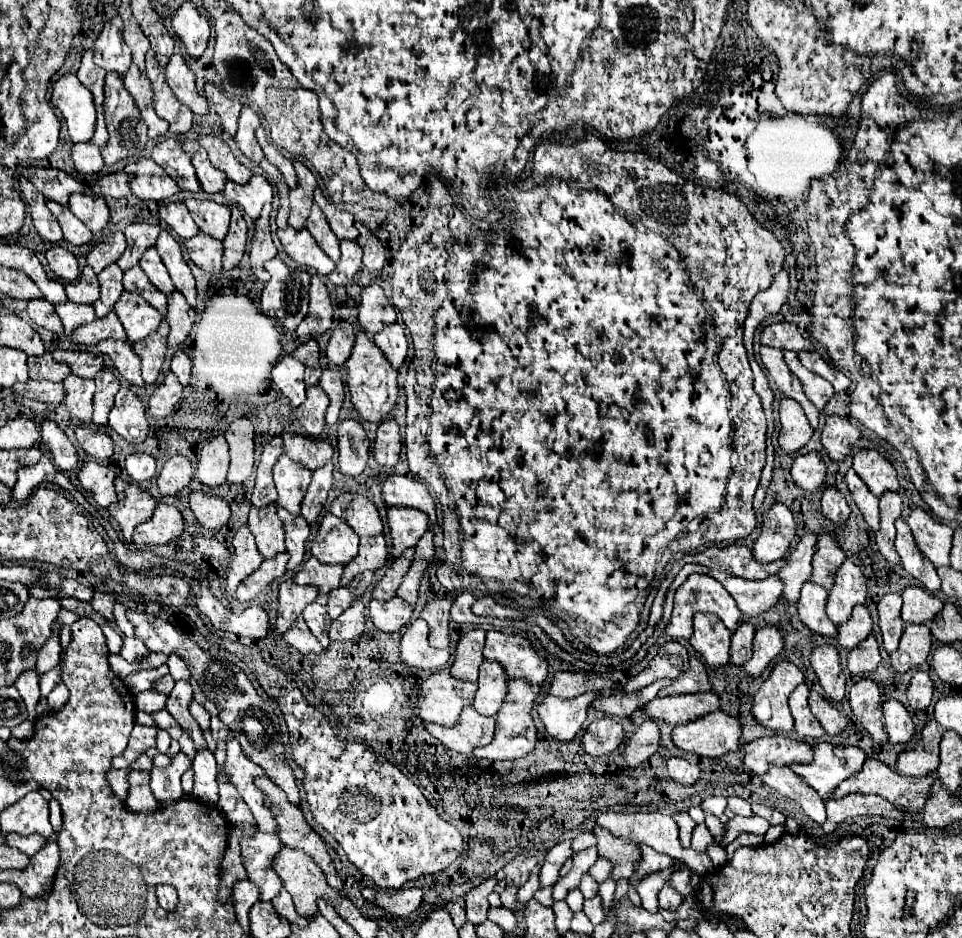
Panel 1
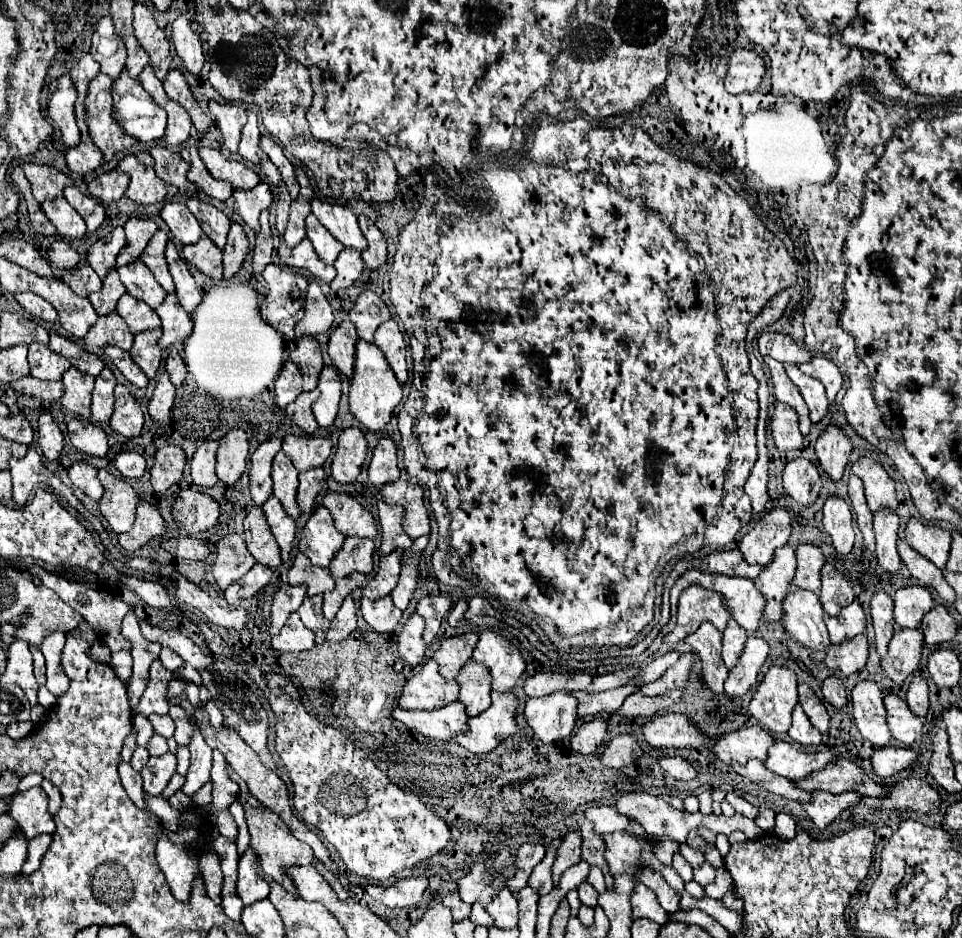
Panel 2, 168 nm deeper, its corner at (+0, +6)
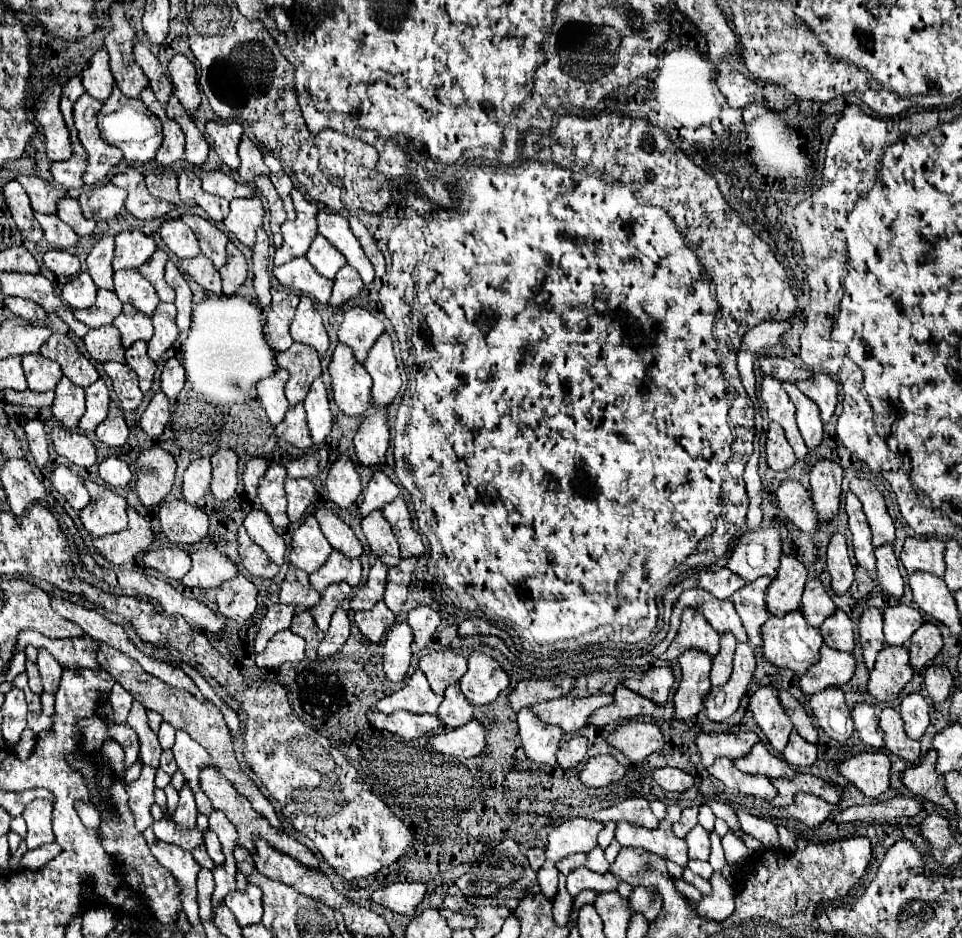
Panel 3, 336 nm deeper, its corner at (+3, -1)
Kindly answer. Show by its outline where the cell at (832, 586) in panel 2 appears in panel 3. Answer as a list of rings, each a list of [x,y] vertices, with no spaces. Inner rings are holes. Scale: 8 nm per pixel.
[[[809,580],[803,590],[803,600],[801,600],[801,614],[803,618],[813,626],[819,628],[827,614],[833,614],[835,604],[825,592],[823,584],[819,580]]]

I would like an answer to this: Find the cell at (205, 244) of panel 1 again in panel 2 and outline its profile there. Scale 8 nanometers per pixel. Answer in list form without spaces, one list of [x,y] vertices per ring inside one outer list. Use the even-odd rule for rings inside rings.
[[[202,237],[198,243],[184,245],[182,257],[190,261],[194,267],[198,267],[204,275],[212,279],[222,279],[222,271],[224,271],[222,249],[216,247],[210,239]]]

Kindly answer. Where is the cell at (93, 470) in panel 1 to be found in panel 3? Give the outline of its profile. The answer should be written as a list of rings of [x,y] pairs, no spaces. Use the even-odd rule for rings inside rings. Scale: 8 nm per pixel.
[[[55,466],[49,474],[49,482],[71,504],[71,508],[83,510],[83,506],[87,506],[89,492],[85,490],[83,478],[79,478],[77,472],[69,470],[67,466]]]

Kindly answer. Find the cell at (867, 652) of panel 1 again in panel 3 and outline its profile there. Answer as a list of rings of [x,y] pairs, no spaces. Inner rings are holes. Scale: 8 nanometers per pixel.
[[[821,646],[819,662],[809,666],[809,670],[799,678],[799,688],[805,696],[813,696],[829,686],[843,686],[851,680],[855,672],[855,660],[847,652],[831,650]]]

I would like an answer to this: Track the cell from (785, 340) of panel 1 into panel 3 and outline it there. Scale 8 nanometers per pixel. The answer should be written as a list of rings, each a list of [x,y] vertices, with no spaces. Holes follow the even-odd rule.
[[[761,358],[761,372],[765,376],[773,376],[779,382],[799,382],[811,378],[811,372],[797,370],[789,360],[785,358]]]

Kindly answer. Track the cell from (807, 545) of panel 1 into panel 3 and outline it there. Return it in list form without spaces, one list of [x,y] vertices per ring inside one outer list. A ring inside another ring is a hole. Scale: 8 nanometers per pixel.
[[[757,578],[755,582],[745,584],[741,590],[737,590],[737,592],[731,596],[731,602],[733,602],[735,610],[737,610],[737,614],[739,614],[741,620],[743,620],[743,628],[745,628],[745,632],[747,632],[749,644],[751,644],[755,650],[759,650],[759,646],[761,646],[759,630],[761,630],[765,618],[769,616],[769,614],[767,614],[767,606],[765,606],[765,602],[763,602],[769,584],[771,584],[769,578]]]

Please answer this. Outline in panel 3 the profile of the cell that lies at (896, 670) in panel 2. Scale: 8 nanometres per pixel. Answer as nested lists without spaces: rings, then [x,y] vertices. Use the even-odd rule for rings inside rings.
[[[885,646],[869,674],[867,692],[877,702],[891,702],[899,696],[903,686],[911,680],[913,670],[909,666],[909,654],[905,646]]]

